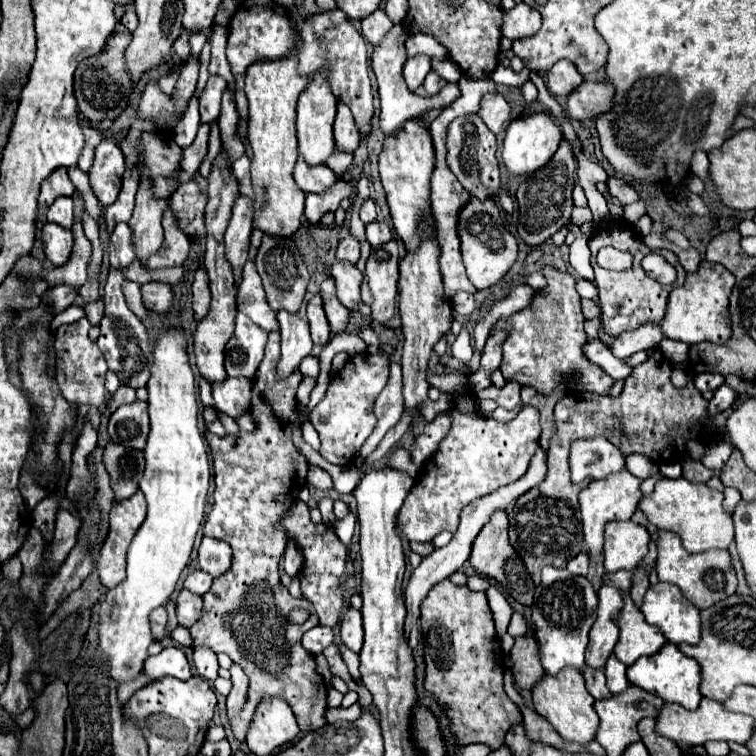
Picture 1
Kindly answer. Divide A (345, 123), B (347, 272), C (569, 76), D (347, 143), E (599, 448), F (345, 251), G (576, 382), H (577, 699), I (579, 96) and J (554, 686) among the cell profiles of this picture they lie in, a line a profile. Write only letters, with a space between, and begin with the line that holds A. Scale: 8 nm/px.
A D
B
C
E
F
G
H J
I

